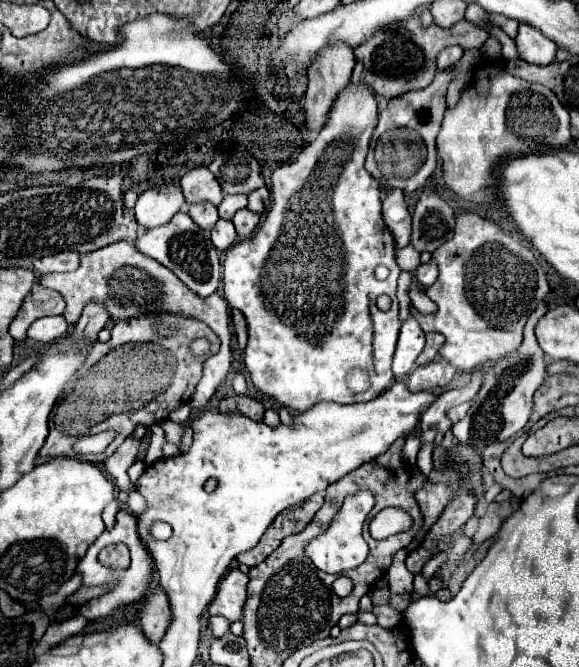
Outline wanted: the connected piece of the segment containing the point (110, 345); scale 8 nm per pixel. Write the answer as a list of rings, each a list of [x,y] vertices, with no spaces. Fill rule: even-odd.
[[[143,315],[137,319],[127,319],[127,321],[115,321],[113,329],[111,329],[111,339],[107,343],[95,343],[89,357],[85,359],[83,369],[79,369],[77,377],[67,385],[65,393],[59,397],[51,421],[49,421],[49,437],[45,439],[45,445],[41,447],[41,455],[43,457],[79,457],[85,461],[93,461],[93,463],[101,463],[105,457],[109,457],[131,433],[133,429],[143,423],[143,425],[151,425],[151,423],[159,423],[165,421],[169,417],[169,413],[173,409],[177,409],[179,405],[187,403],[193,393],[195,387],[201,379],[201,371],[203,371],[203,361],[211,355],[217,353],[219,349],[219,337],[211,331],[209,325],[205,325],[203,321],[195,319],[195,317],[183,317],[183,315],[163,315],[163,321],[167,323],[175,323],[175,333],[171,337],[155,337],[153,335],[153,321],[155,315]],[[205,337],[211,343],[209,353],[197,357],[191,353],[191,343],[195,339]],[[101,431],[117,431],[117,437],[111,441],[111,445],[99,453],[99,455],[77,455],[73,451],[73,443],[79,441],[85,435],[95,435]]]

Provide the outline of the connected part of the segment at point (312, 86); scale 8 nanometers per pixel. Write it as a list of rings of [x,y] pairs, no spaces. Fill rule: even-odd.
[[[333,45],[333,47],[325,47],[323,53],[319,53],[313,61],[313,69],[311,69],[311,77],[309,77],[309,87],[307,87],[307,95],[305,95],[305,125],[309,131],[319,133],[327,121],[327,115],[337,99],[337,95],[343,91],[343,87],[349,83],[351,73],[355,67],[355,57],[353,57],[353,49],[349,49],[347,45]]]

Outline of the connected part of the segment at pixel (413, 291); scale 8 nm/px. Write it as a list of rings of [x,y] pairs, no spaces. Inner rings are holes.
[[[411,285],[409,287],[409,297],[411,297],[411,303],[421,311],[421,313],[431,313],[435,311],[435,305],[429,301],[429,297],[425,295],[425,291],[419,287],[419,285]]]

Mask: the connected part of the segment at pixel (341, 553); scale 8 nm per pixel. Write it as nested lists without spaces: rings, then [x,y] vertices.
[[[369,491],[349,495],[343,501],[337,515],[333,517],[333,521],[329,523],[329,527],[319,537],[313,537],[311,541],[307,541],[303,553],[313,561],[313,565],[317,569],[321,569],[325,573],[343,573],[343,571],[359,567],[367,559],[369,547],[367,547],[367,541],[361,535],[361,529],[363,529],[363,523],[367,519],[369,511],[373,509],[373,505],[375,505],[375,497]]]

